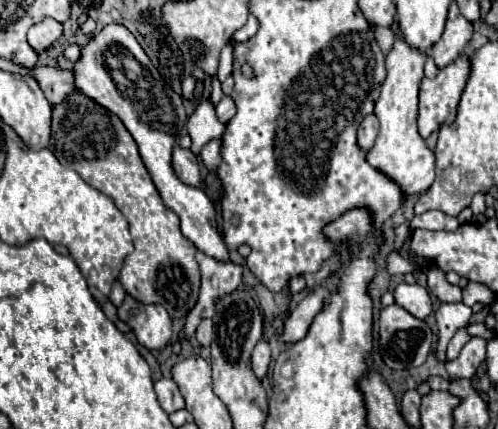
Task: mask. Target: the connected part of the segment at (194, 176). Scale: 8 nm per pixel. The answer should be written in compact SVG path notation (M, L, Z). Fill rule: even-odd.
M179 145L173 147L173 157L171 157L171 165L175 175L191 187L199 187L201 185L201 175L199 175L199 165L197 165L197 157L189 151L189 149L181 149Z

